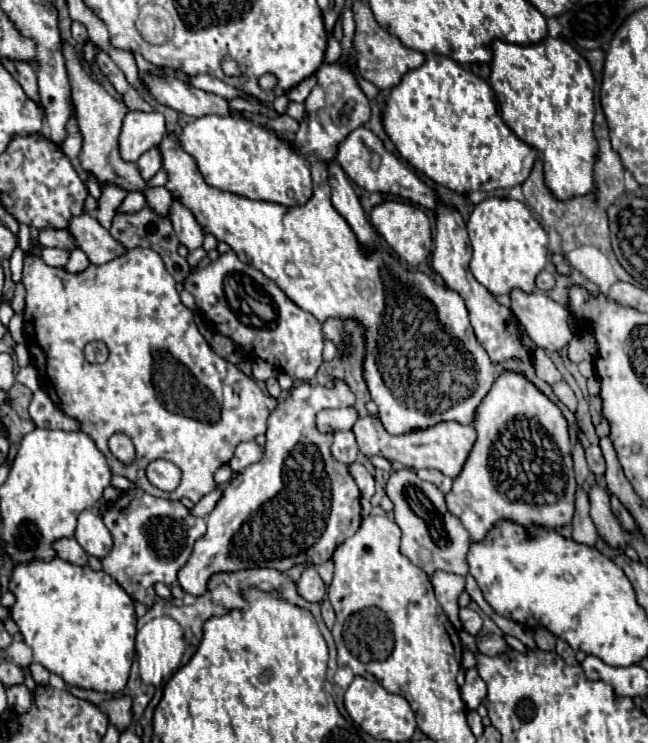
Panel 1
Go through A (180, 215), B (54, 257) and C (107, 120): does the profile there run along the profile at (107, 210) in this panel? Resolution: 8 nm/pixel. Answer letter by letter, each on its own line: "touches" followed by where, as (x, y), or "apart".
A: apart
B: apart
C: touches (116, 184)

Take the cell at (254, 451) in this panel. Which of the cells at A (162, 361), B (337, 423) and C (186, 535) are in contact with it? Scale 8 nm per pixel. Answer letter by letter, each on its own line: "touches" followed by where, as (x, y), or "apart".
A: touches (237, 446)
B: apart
C: apart

